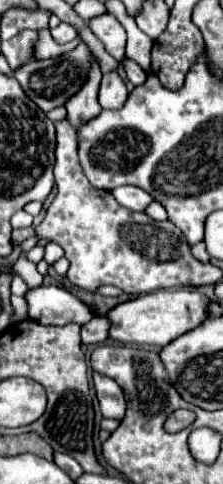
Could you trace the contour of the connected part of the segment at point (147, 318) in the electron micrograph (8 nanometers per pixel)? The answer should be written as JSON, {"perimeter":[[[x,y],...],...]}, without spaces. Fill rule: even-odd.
{"perimeter":[[[157,290],[133,300],[121,302],[107,312],[107,320],[111,324],[109,338],[117,342],[129,344],[151,344],[151,346],[167,346],[177,336],[195,328],[197,322],[207,318],[207,298],[195,290]]]}

